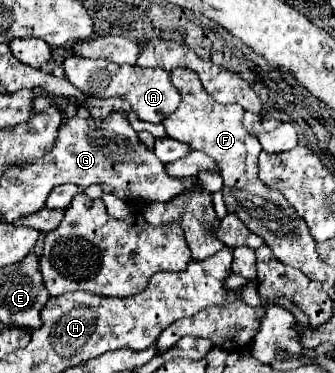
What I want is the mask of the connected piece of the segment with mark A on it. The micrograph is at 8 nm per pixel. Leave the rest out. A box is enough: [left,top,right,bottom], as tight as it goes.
[64,56,180,124]

